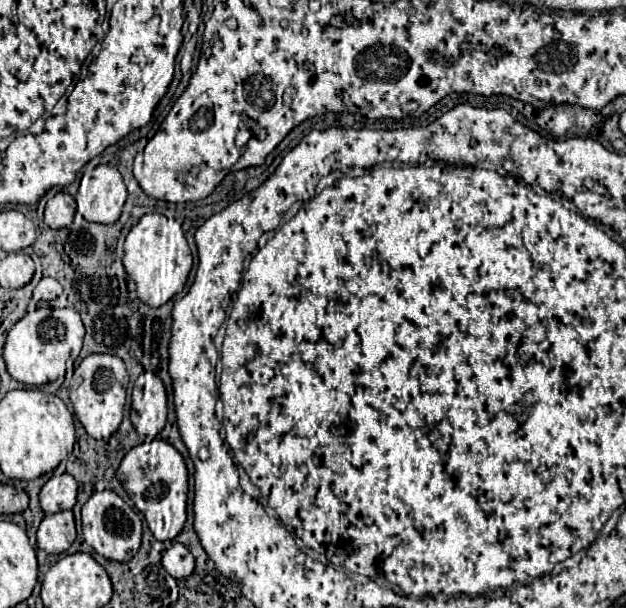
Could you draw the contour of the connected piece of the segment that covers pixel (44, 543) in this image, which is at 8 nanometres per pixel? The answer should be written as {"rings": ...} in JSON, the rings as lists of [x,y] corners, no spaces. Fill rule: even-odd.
{"rings":[[[71,510],[47,514],[37,530],[37,546],[49,554],[63,554],[75,542],[75,520]]]}

